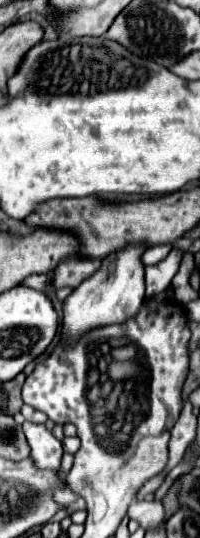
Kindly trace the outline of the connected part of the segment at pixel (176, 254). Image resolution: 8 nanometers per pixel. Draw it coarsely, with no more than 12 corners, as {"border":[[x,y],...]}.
{"border":[[173,248],[163,262],[145,268],[147,296],[167,290],[183,260]]}

